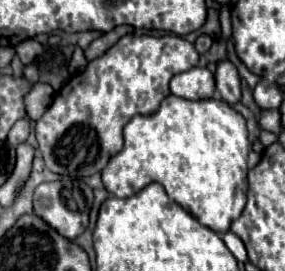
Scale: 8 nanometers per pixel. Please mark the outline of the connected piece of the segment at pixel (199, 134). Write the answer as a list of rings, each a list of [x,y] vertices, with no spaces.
[[[169,94],[153,116],[135,116],[125,126],[125,146],[103,168],[103,184],[113,196],[127,198],[147,184],[159,182],[165,192],[203,226],[215,232],[227,232],[231,222],[237,220],[245,208],[249,150],[251,142],[247,140],[245,118],[231,104],[219,98],[185,100]]]

